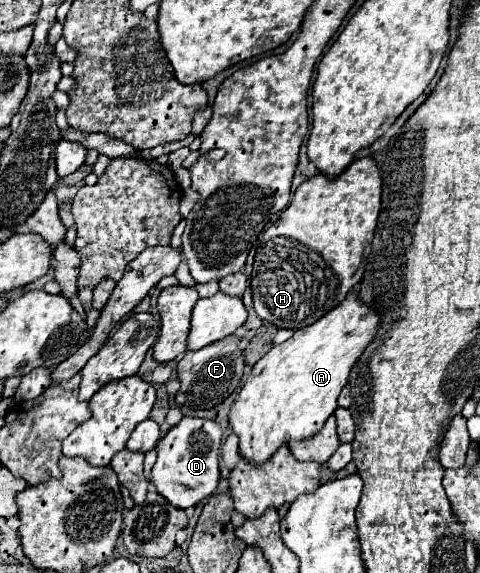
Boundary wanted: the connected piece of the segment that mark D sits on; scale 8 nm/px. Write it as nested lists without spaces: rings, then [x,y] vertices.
[[[184,417],[176,427],[172,427],[166,437],[156,445],[158,461],[152,467],[152,485],[156,491],[174,507],[188,509],[210,497],[220,481],[218,469],[218,449],[220,449],[222,429],[212,419]]]

